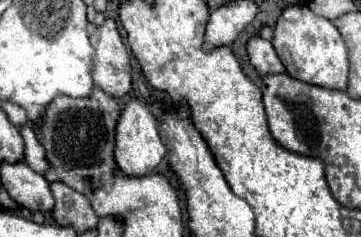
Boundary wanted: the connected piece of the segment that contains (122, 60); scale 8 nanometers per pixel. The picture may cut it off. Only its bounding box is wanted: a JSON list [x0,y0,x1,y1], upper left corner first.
[90,18,132,98]

